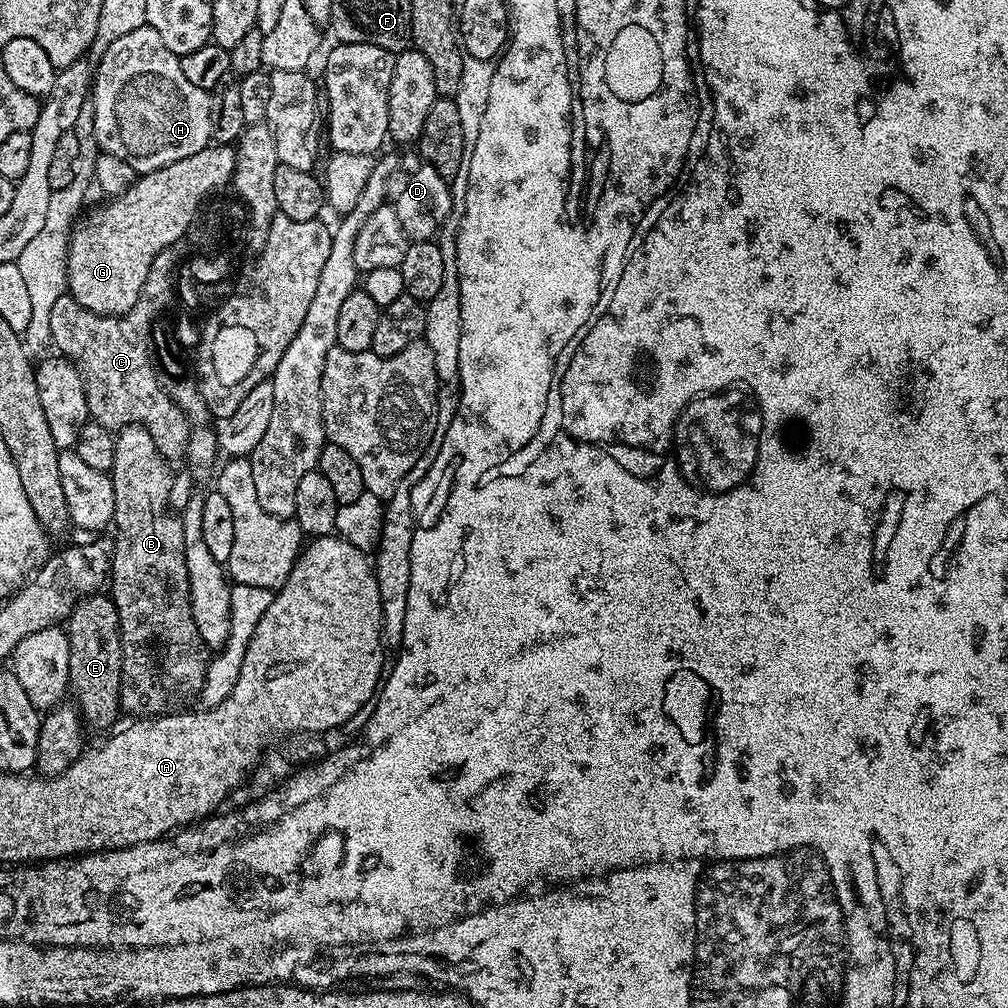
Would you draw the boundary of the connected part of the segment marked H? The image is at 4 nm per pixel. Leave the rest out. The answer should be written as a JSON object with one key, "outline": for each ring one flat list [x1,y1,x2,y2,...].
{"outline":[[153,28,130,30,111,43,95,65,90,99,94,102,94,134,99,151,126,161,133,173,162,170,162,166,182,162,182,158,190,158,209,147,212,140,213,97,187,80,186,74,182,74,180,57,166,50,166,42]]}

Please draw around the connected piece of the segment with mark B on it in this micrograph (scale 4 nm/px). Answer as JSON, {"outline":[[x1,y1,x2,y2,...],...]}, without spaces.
{"outline":[[133,426,122,428,115,433,116,449,114,450,114,466,111,470,112,485,114,486,114,528,120,531,118,539,115,541,115,552,112,556,112,569,110,575,110,595,114,606,118,610,118,622,120,623,120,645,122,646,122,670,120,671,120,711,132,718,151,718,167,713,170,706,179,696,194,697,201,691,204,680,207,678,207,668,210,661,210,649,204,644,202,637,198,634,198,628,194,624,194,616,191,613,190,578,187,577,186,570,186,549,183,541,183,522,180,518,167,520,164,511,169,511,170,490,174,479,173,465,158,450,152,435,143,426]]}

